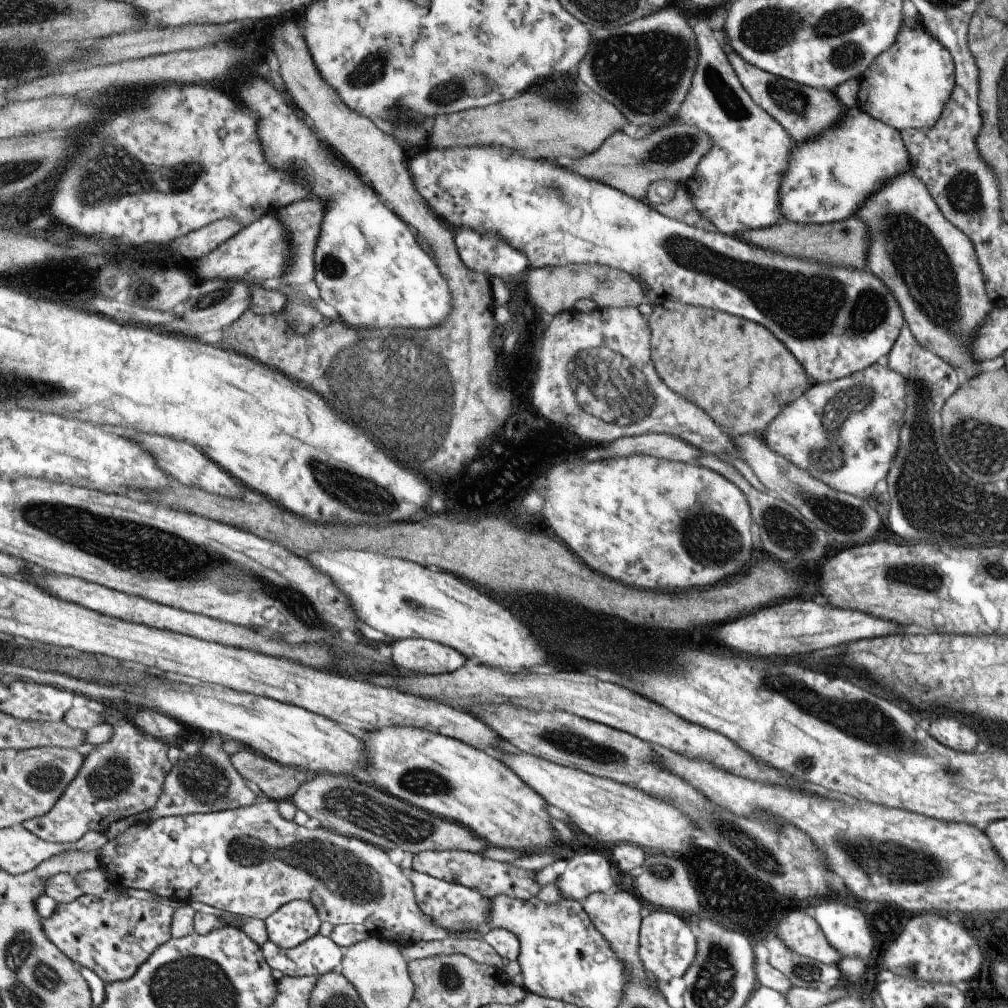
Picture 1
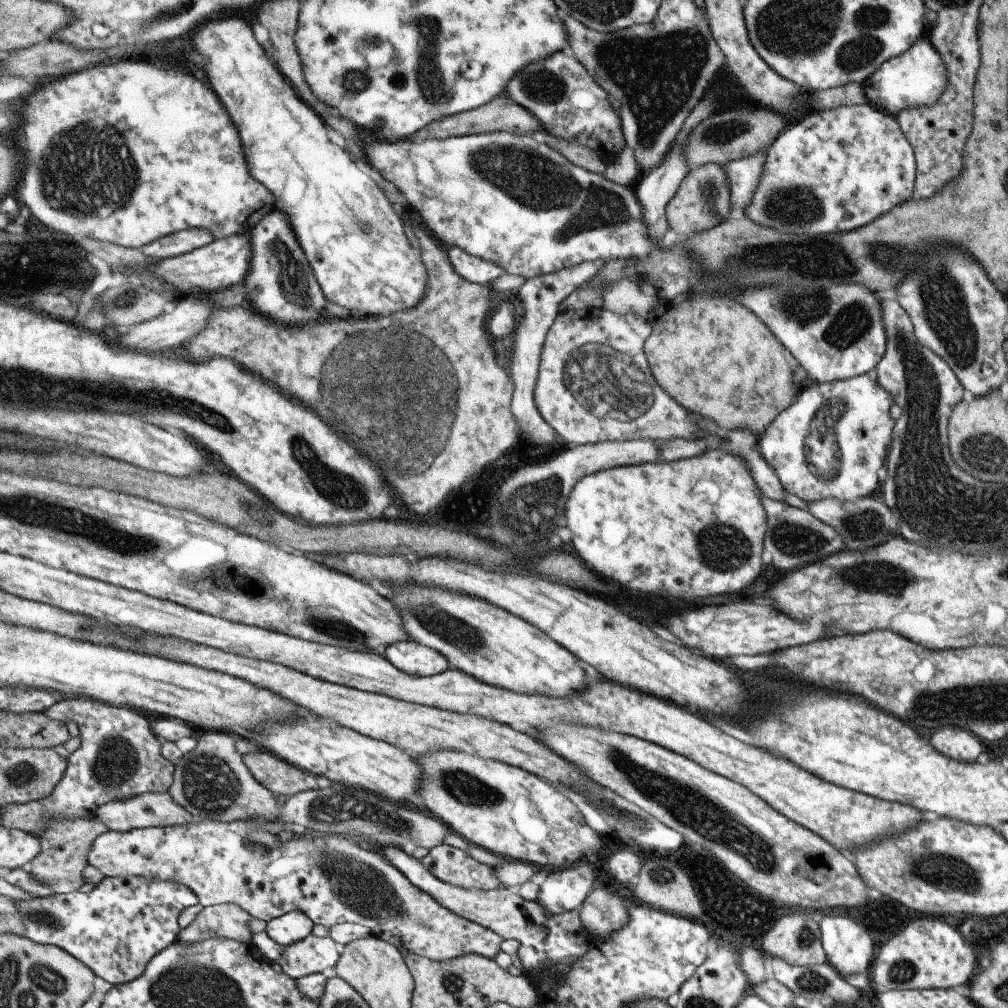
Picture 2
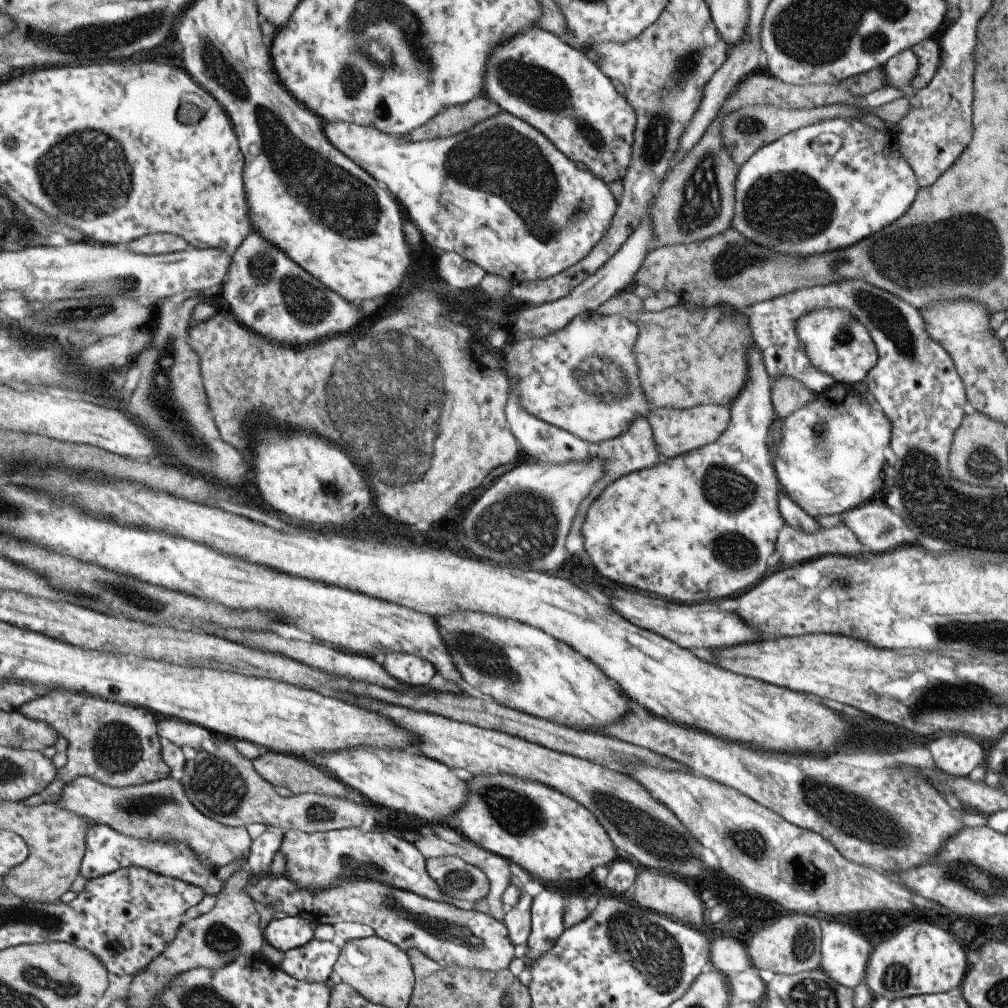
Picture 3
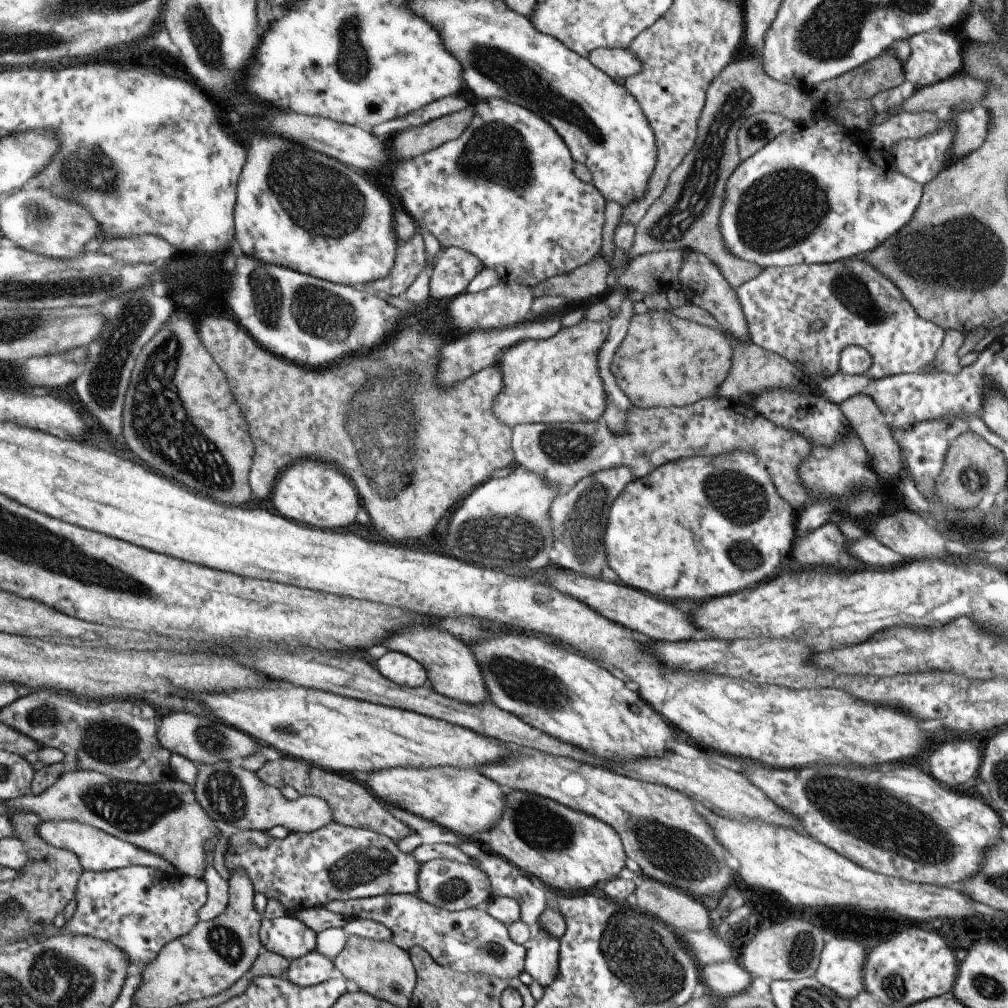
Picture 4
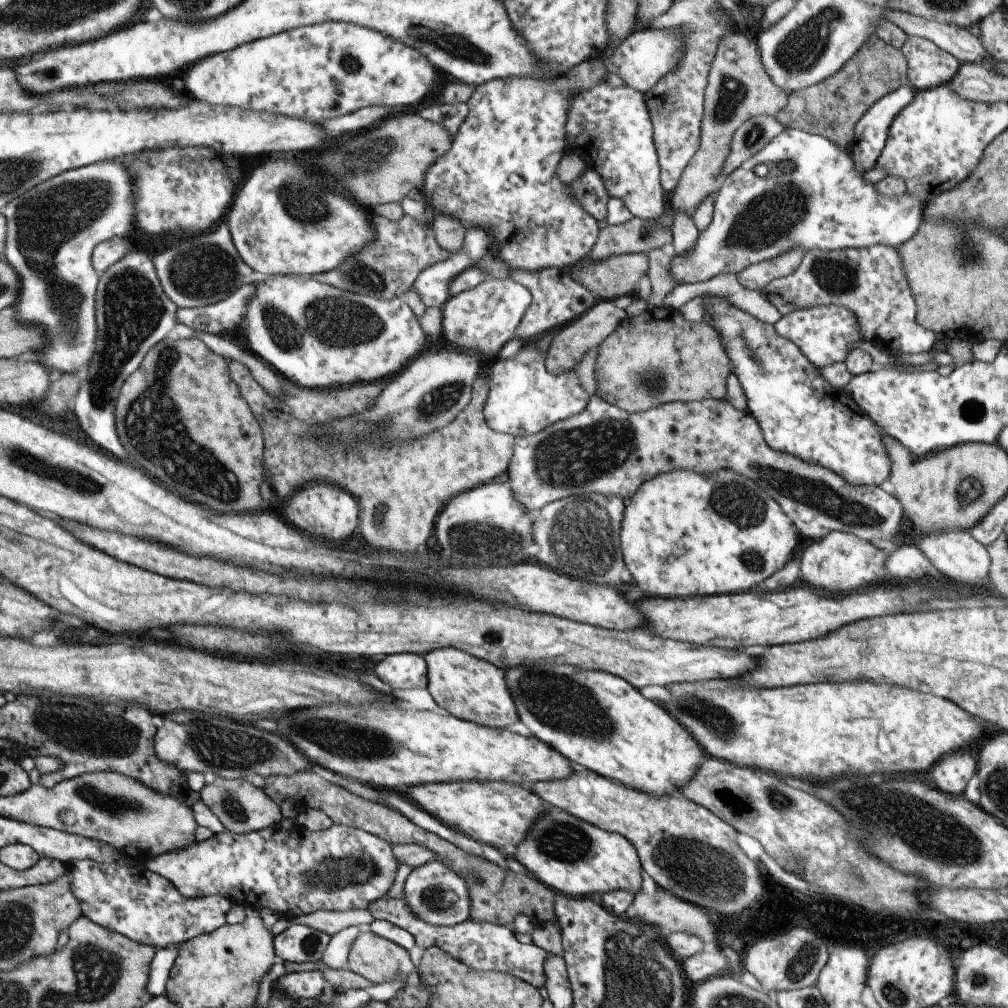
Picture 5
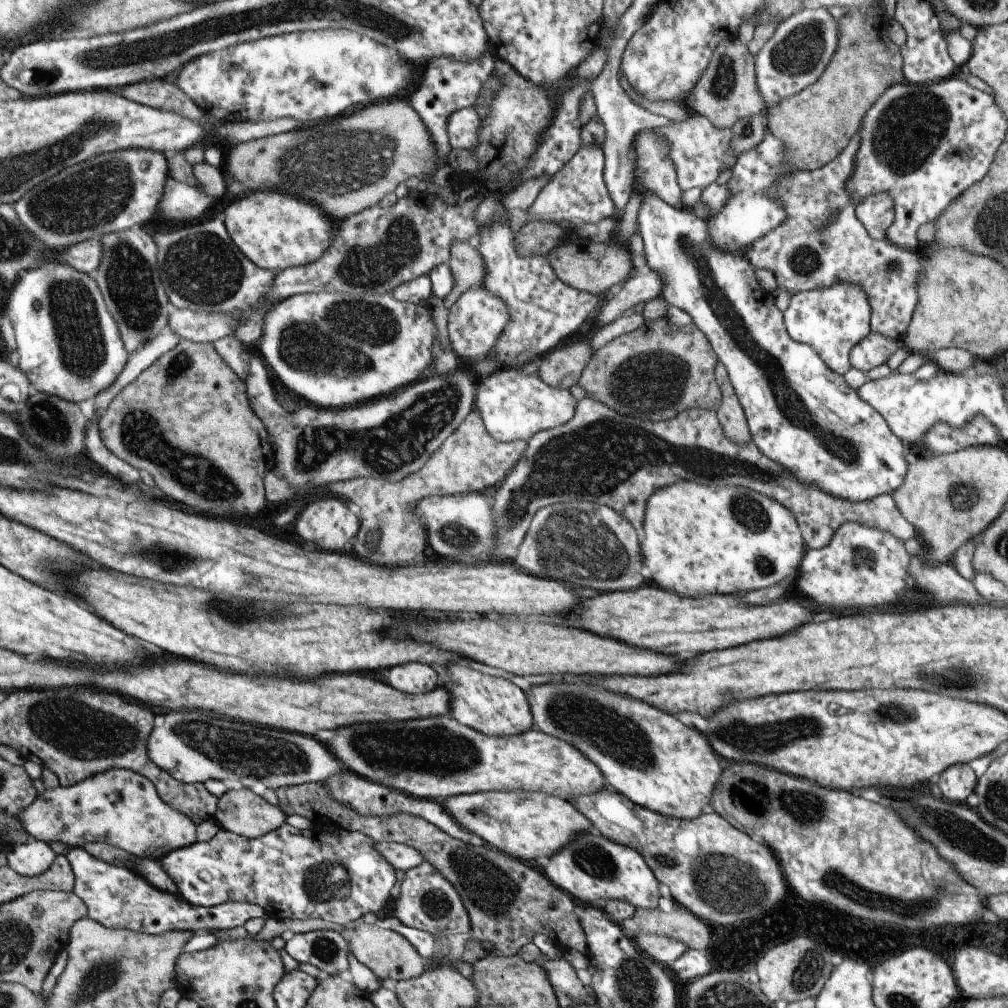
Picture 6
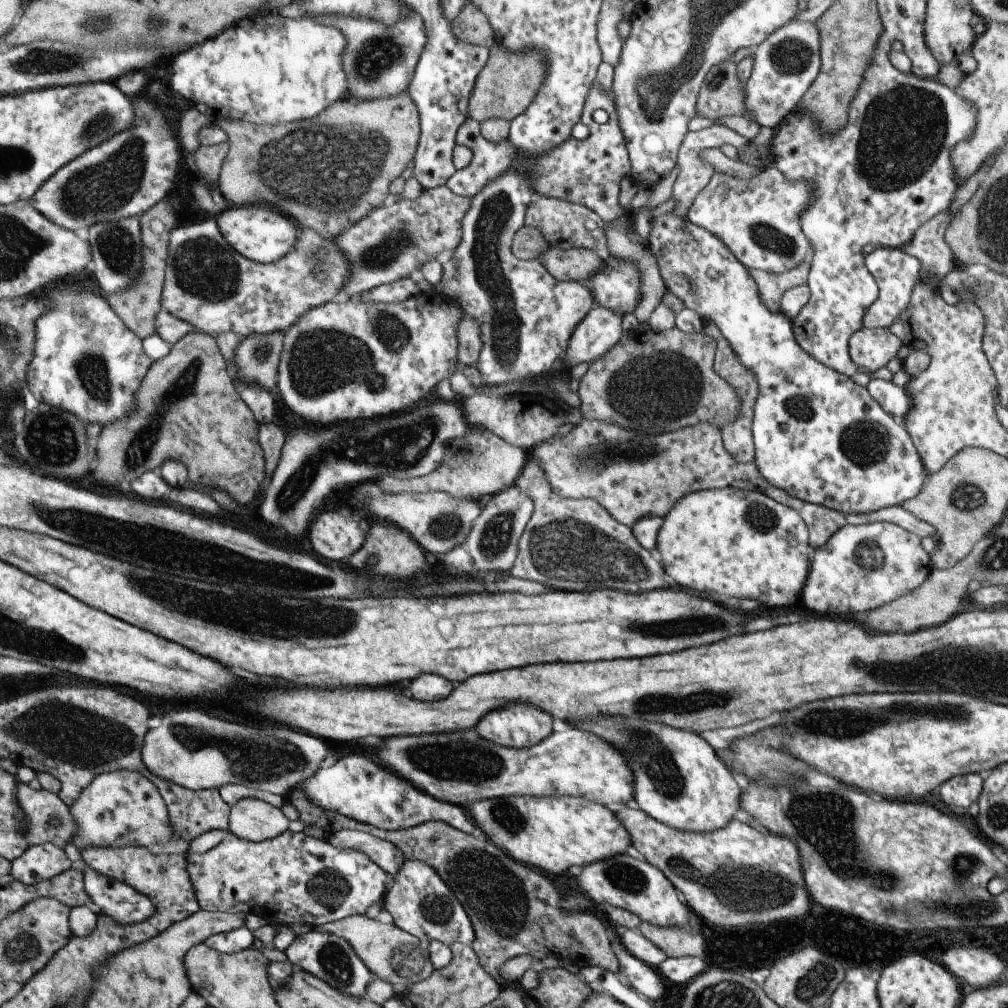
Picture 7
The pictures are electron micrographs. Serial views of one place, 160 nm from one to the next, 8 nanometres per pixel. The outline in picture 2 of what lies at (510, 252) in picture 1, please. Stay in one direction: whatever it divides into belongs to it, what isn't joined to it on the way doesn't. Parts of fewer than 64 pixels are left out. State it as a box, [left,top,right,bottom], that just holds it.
[445,247,505,286]

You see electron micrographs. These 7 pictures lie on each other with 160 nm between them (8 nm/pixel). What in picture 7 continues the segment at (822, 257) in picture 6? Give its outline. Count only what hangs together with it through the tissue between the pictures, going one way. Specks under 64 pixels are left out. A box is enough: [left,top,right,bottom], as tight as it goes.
[685,166,920,329]

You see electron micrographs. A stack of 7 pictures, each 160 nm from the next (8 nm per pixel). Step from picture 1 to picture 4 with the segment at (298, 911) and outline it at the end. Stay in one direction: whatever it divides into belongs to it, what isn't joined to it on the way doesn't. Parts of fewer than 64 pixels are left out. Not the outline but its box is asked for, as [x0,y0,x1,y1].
[260,914,318,959]

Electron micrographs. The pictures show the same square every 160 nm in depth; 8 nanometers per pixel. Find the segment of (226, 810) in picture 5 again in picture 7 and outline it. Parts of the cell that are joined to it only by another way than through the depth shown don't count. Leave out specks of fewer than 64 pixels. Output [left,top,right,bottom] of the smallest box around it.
[230,799,289,842]

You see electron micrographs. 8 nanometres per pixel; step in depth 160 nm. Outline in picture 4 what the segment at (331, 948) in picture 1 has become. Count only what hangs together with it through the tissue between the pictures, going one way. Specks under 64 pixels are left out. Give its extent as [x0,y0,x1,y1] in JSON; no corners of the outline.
[285,951,336,987]

